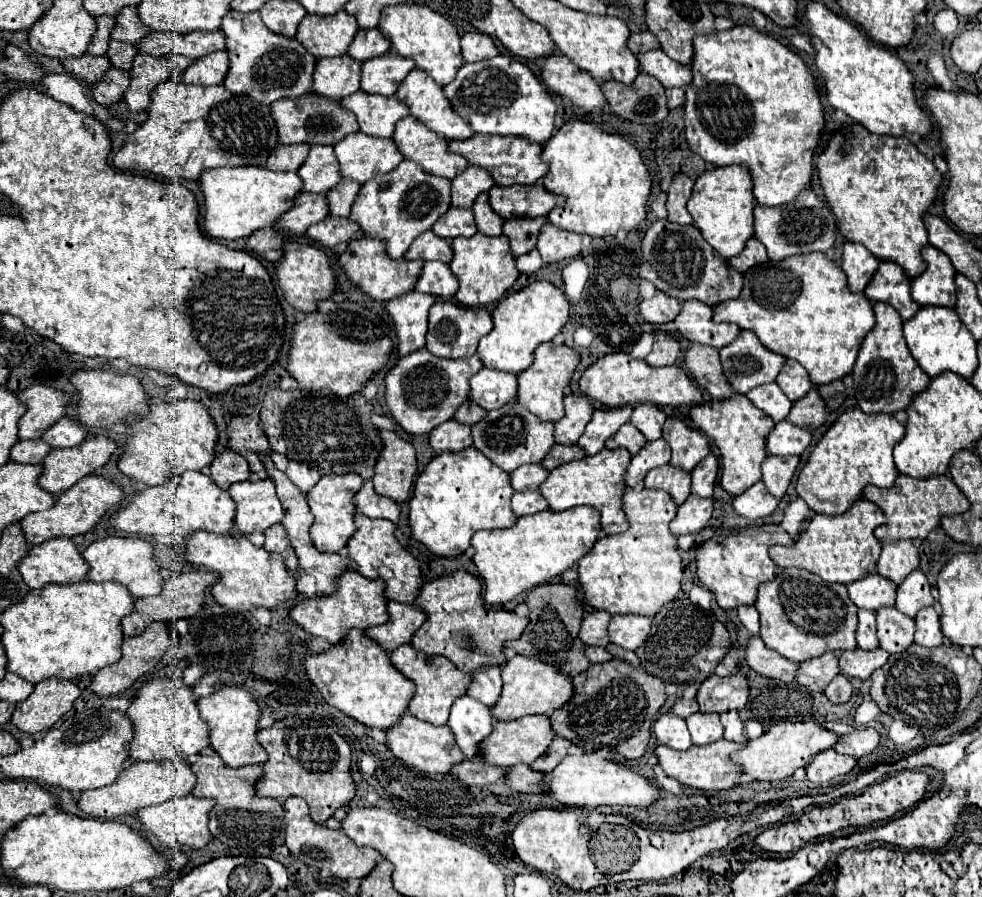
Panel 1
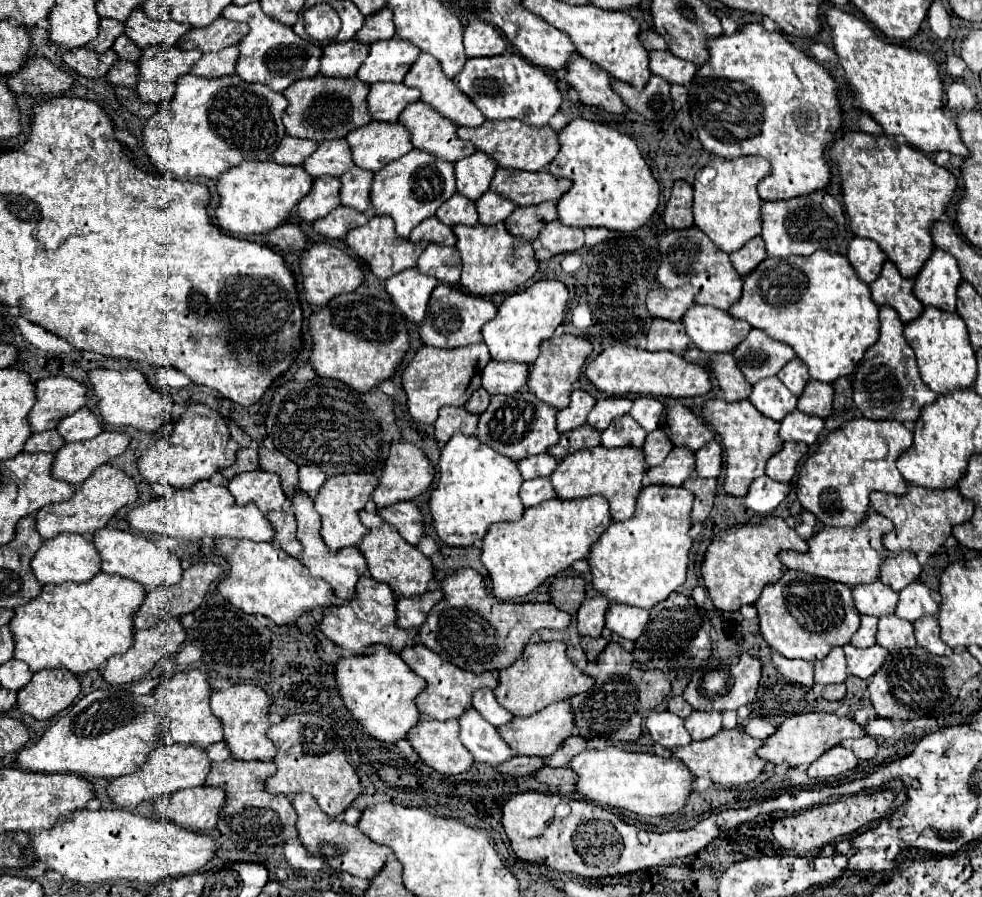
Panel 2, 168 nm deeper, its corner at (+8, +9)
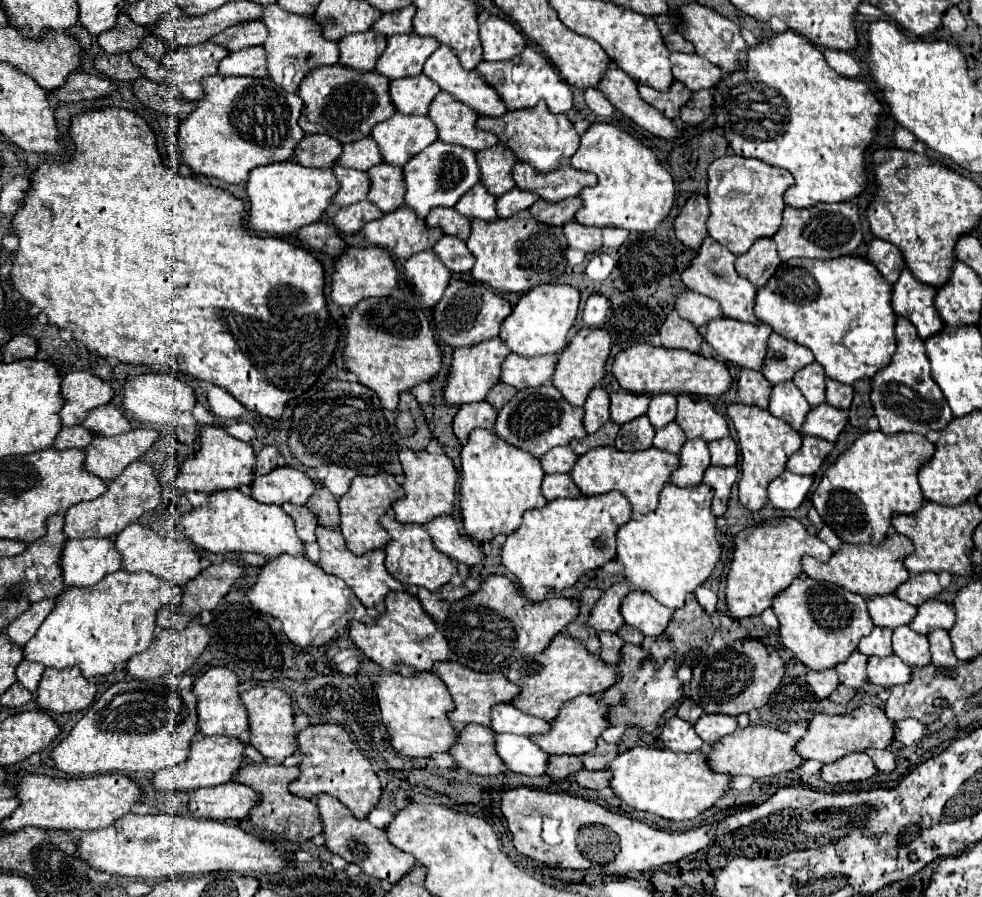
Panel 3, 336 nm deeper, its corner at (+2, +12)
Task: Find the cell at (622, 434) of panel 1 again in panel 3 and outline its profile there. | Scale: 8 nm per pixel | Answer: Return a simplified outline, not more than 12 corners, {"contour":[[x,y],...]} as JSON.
{"contour":[[647,416],[621,426],[615,448],[633,452],[653,446]]}

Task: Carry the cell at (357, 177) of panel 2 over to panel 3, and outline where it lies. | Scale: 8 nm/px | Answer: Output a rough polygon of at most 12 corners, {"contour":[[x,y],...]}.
{"contour":[[379,164],[369,170],[369,202],[385,214],[405,202],[401,168]]}

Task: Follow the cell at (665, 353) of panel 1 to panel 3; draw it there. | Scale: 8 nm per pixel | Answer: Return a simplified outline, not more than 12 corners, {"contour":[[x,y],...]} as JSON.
{"contour":[[669,312],[659,334],[665,348],[699,352],[697,328]]}

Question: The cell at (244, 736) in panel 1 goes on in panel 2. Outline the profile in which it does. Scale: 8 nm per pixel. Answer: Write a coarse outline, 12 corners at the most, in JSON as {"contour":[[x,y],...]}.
{"contour":[[237,683],[213,691],[233,759],[271,761],[269,699]]}

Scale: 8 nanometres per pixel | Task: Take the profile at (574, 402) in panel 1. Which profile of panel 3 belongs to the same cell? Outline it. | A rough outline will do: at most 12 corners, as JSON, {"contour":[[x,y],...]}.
{"contour":[[593,388],[585,408],[591,434],[609,420],[609,394]]}

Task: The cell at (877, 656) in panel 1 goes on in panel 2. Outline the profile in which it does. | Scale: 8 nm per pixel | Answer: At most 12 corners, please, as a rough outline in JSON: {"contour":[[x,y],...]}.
{"contour":[[843,645],[847,669],[865,681],[881,667],[887,649]]}

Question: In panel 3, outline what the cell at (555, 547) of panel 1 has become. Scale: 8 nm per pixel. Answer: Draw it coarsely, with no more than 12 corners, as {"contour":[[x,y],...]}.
{"contour":[[617,490],[525,512],[503,566],[527,598],[615,560]]}

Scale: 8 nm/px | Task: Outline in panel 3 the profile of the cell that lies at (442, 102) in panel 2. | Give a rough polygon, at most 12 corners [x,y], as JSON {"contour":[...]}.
{"contour":[[449,46],[427,58],[423,74],[481,116],[507,108],[493,86],[465,70]]}

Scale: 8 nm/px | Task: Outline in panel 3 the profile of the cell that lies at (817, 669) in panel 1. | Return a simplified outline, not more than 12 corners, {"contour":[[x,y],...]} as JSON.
{"contour":[[853,652],[835,666],[841,684],[861,688],[867,682],[867,656]]}

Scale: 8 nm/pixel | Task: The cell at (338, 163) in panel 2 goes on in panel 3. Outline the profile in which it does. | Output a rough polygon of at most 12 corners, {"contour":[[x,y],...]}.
{"contour":[[371,136],[345,144],[337,164],[369,170],[383,162]]}

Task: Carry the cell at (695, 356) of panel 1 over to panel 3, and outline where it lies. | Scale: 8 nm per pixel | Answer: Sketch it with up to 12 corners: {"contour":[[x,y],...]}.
{"contour":[[739,370],[741,404],[767,408],[773,384],[761,372]]}

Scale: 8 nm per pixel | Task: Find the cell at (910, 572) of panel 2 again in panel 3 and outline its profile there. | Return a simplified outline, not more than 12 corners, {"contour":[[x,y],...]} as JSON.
{"contour":[[933,572],[911,576],[897,588],[903,602],[919,606],[941,594]]}

